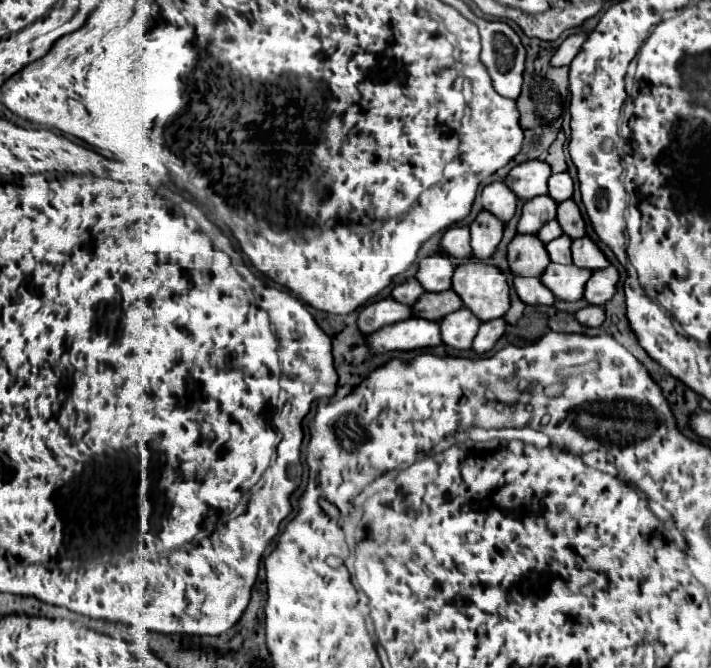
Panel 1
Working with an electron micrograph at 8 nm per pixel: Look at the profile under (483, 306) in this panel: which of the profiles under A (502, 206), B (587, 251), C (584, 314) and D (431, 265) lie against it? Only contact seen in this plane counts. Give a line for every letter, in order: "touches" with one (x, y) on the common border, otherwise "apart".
A: apart
B: apart
C: apart
D: touches (451, 277)

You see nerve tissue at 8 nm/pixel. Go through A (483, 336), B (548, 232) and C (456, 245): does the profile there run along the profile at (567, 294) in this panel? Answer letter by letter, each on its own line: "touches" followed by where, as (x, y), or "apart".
A: apart
B: apart
C: apart

